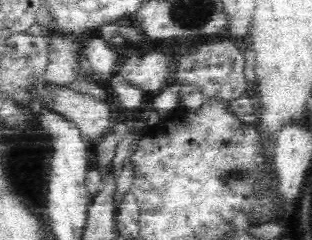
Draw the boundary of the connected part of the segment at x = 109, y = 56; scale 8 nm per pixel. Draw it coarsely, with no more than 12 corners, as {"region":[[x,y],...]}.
{"region":[[93,34],[85,42],[94,74],[116,74],[112,42]]}

